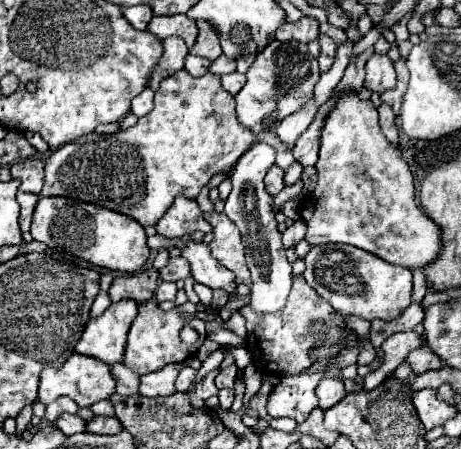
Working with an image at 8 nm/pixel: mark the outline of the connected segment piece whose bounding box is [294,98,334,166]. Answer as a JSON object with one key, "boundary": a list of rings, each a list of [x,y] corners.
{"boundary":[[[334,98],[328,100],[316,114],[314,122],[308,126],[308,130],[296,140],[294,146],[294,158],[302,162],[302,166],[314,166],[318,160],[318,146],[320,146],[320,130],[322,122],[326,122],[326,114],[330,114],[330,106],[334,106]]]}

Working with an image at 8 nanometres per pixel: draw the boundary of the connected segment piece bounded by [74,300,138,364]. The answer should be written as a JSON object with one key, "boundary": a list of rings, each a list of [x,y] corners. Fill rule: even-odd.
{"boundary":[[[120,300],[108,306],[108,310],[92,318],[74,348],[78,354],[98,358],[106,364],[122,362],[126,348],[126,334],[132,326],[132,320],[138,314],[138,304],[134,300]]]}

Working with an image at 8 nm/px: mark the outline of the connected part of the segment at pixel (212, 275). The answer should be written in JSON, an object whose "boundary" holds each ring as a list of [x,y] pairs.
{"boundary":[[[188,242],[188,246],[182,250],[182,256],[190,262],[192,276],[196,282],[216,290],[222,288],[230,296],[236,294],[236,282],[234,282],[234,272],[224,268],[212,254],[210,246],[204,242]]]}

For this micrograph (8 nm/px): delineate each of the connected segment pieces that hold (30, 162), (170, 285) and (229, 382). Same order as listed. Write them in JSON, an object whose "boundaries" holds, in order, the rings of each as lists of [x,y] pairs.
{"boundaries":[[[[28,158],[24,162],[16,162],[10,168],[12,178],[20,180],[20,190],[22,192],[34,192],[40,194],[44,186],[44,160],[40,158]]],[[[162,282],[158,288],[156,288],[156,300],[158,302],[164,302],[164,300],[174,300],[176,298],[176,284],[174,282]]],[[[236,364],[220,370],[218,378],[216,378],[216,386],[218,388],[234,388],[234,382],[236,382]]]]}

